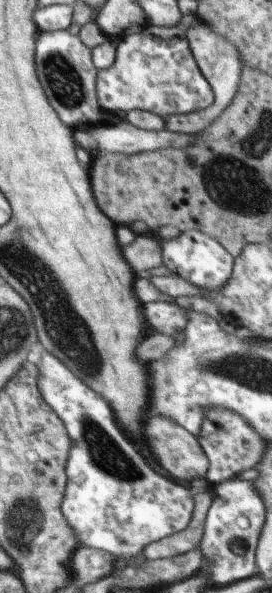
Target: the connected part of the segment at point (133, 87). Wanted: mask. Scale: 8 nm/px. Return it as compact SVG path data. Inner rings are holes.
M147 25L140 33L125 36L116 40L115 60L108 69L102 69L98 74L98 103L102 110L110 112L128 112L141 110L162 118L168 114L190 113L192 110L207 108L213 102L212 88L208 80L197 67L196 58L189 47L185 30L179 25L173 27L156 27Z

